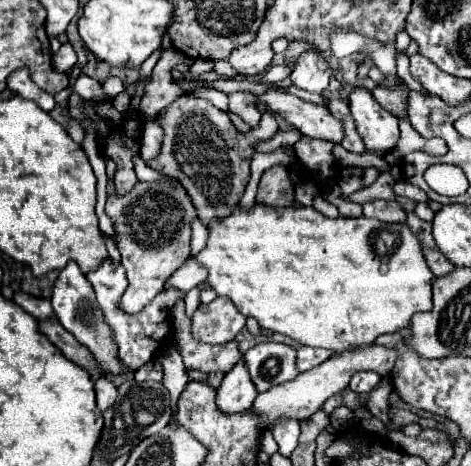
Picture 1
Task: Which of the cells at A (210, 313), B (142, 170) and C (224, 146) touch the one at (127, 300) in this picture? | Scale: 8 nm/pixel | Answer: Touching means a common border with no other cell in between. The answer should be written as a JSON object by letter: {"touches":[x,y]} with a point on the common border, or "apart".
{"A":"apart","B":{"touches":[151,180]},"C":{"touches":[187,193]}}

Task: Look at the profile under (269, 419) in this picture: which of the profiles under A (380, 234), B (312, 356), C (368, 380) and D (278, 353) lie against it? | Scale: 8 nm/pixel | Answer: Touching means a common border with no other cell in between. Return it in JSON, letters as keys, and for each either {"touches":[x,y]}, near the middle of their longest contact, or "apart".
{"A":{"touches":[356,349]},"B":{"touches":[316,365]},"C":{"touches":[364,370]},"D":{"touches":[279,383]}}

